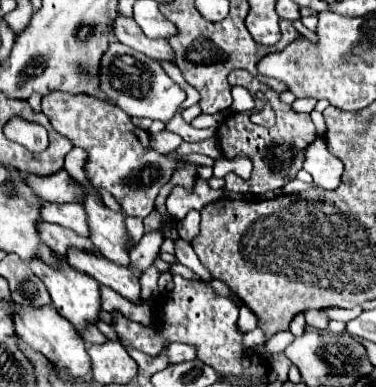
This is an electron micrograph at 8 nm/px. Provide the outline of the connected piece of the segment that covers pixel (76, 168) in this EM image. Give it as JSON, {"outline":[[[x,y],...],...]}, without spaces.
{"outline":[[[73,147],[73,149],[67,153],[67,157],[65,157],[65,165],[63,165],[63,169],[65,169],[75,181],[81,181],[81,183],[85,183],[87,187],[91,187],[89,181],[85,179],[85,173],[83,173],[83,163],[85,163],[85,159],[87,159],[85,149],[81,149],[81,147]]]}

